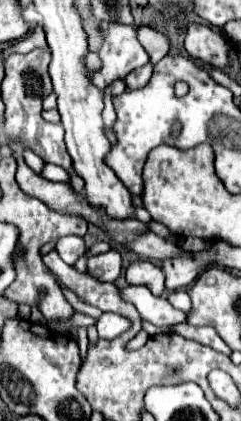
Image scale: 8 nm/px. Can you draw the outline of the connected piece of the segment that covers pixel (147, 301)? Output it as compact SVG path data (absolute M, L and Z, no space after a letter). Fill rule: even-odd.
M124 287L120 291L122 299L132 303L138 309L140 317L152 325L166 329L186 321L186 315L174 309L166 297L154 297L146 287Z

